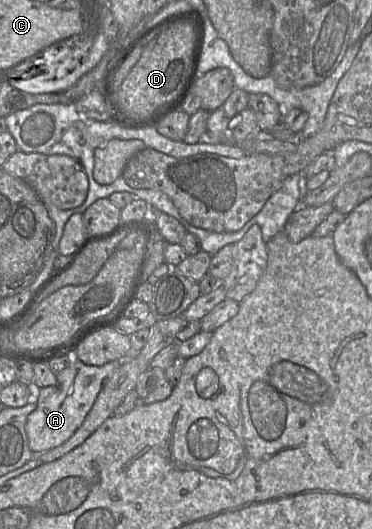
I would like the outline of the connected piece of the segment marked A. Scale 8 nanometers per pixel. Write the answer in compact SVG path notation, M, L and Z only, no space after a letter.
M76 360L56 375L55 385L34 389L37 406L28 416L25 427L29 446L34 454L56 448L72 437L84 422L103 384L119 366L119 361L109 362L103 366L93 366Z

